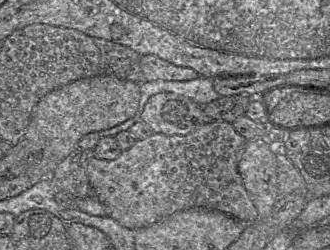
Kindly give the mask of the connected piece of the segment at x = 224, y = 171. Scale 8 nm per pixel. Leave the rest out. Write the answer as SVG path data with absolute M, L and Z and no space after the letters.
M210 121L209 123L198 126L196 129L186 135L165 135L162 133L153 133L153 135L146 139L136 140L132 147L122 151L119 157L114 160L99 159L90 153L87 160L86 173L88 181L91 185L91 195L93 195L100 203L104 205L104 207L107 209L107 214L109 217L113 218L120 225L132 230L149 226L177 211L192 207L206 207L215 209L232 215L233 217L243 221L245 224L254 223L258 220L258 212L251 198L249 197L249 194L243 184L241 175L238 171L238 164L242 157L246 143L247 140L234 129L232 123L226 121Z

